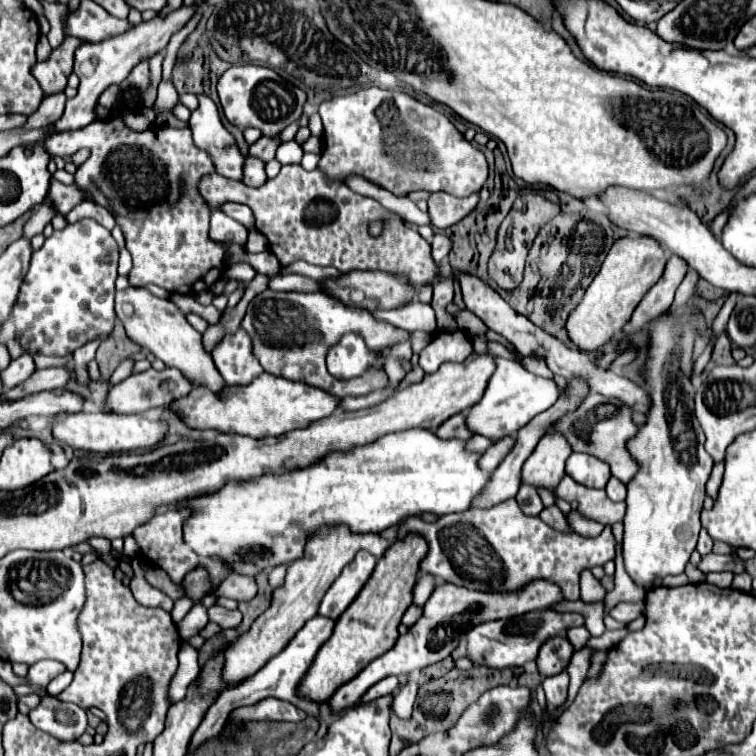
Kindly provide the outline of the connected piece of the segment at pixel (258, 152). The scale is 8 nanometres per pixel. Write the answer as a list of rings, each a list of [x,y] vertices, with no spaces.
[[[264,135],[254,145],[250,145],[250,155],[260,157],[264,161],[270,161],[270,159],[274,159],[278,145],[280,145],[280,135],[274,135],[274,137]]]

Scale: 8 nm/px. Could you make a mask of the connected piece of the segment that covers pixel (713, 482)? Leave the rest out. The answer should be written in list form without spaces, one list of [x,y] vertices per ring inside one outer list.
[[[720,461],[720,465],[714,465],[712,475],[708,479],[708,495],[712,495],[714,499],[716,499],[716,493],[720,489],[720,483],[722,483],[722,473],[724,473],[724,461]]]

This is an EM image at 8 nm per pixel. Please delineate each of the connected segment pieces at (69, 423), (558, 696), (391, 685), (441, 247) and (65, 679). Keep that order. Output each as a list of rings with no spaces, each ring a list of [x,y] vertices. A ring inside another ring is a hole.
[[[72,413],[52,425],[52,433],[58,441],[68,443],[76,449],[92,451],[92,453],[124,453],[136,449],[150,449],[158,445],[168,435],[168,421],[164,419],[148,419],[140,413]]]
[[[562,671],[558,675],[546,677],[542,681],[542,687],[546,691],[548,703],[552,703],[554,707],[562,707],[562,703],[566,701],[566,693],[568,693],[568,673]]]
[[[386,677],[386,679],[378,681],[372,689],[368,689],[368,693],[364,693],[362,701],[370,703],[370,701],[374,701],[374,699],[378,699],[378,697],[390,695],[390,693],[396,689],[396,685],[398,685],[398,677]]]
[[[436,233],[434,235],[434,241],[432,241],[432,257],[434,257],[434,261],[440,263],[448,255],[450,249],[452,249],[450,239],[444,237],[444,235],[440,235],[440,233]]]
[[[70,671],[60,673],[58,677],[54,677],[54,679],[50,681],[50,685],[48,685],[48,695],[60,695],[60,693],[70,685],[70,681],[72,681],[72,673],[70,673]]]

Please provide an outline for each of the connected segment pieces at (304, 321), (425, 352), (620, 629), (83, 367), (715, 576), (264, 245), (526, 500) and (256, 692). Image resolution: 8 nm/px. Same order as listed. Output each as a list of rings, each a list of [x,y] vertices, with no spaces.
[[[272,289],[258,293],[250,301],[246,315],[242,319],[242,329],[250,335],[254,345],[254,355],[260,359],[262,367],[268,373],[290,381],[302,381],[312,387],[320,387],[338,397],[366,395],[370,391],[384,389],[388,383],[386,373],[378,369],[368,369],[364,375],[348,381],[330,375],[324,359],[328,349],[334,343],[338,343],[340,335],[356,331],[364,337],[366,345],[372,351],[380,351],[408,339],[408,331],[396,329],[388,323],[374,321],[368,311],[346,307],[344,303],[336,301],[334,297],[328,297],[326,293],[286,293]]]
[[[438,331],[420,353],[420,367],[434,373],[444,361],[464,361],[472,353],[472,343],[464,331]]]
[[[610,615],[604,618],[604,622],[606,626],[605,633],[600,637],[591,637],[587,643],[587,647],[609,650],[629,634],[627,624],[615,620]]]
[[[96,339],[96,341],[90,341],[90,343],[86,343],[84,347],[76,349],[76,353],[72,355],[72,361],[74,361],[72,369],[74,369],[74,375],[76,375],[78,385],[82,385],[82,387],[86,387],[86,385],[90,383],[90,375],[88,375],[88,363],[94,359],[98,345],[100,345],[100,341],[98,341],[98,339]]]
[[[710,573],[710,575],[706,575],[706,581],[718,585],[718,587],[730,587],[732,573]]]
[[[252,229],[252,231],[250,231],[250,235],[248,235],[246,249],[248,249],[250,253],[260,253],[260,251],[268,249],[268,241],[264,239],[264,235],[260,235],[260,231]]]
[[[526,483],[520,487],[516,501],[526,515],[538,515],[544,509],[544,503],[542,503],[538,491],[532,485],[526,485]]]
[[[316,615],[316,617],[312,617],[310,621],[306,621],[304,627],[294,635],[294,639],[292,639],[276,657],[272,657],[258,673],[254,673],[252,677],[248,677],[248,679],[242,681],[240,685],[236,685],[236,687],[232,687],[232,689],[226,689],[226,691],[218,697],[218,701],[216,701],[216,703],[208,709],[208,713],[204,715],[204,719],[202,719],[200,727],[196,729],[196,733],[194,733],[190,745],[196,747],[196,745],[202,743],[204,739],[214,737],[214,735],[222,729],[222,725],[226,723],[228,713],[230,713],[232,709],[242,707],[242,705],[254,705],[254,703],[258,703],[258,701],[262,701],[262,699],[266,699],[266,697],[276,697],[276,699],[290,701],[290,703],[294,703],[298,709],[306,711],[308,715],[314,715],[320,722],[320,727],[316,735],[322,738],[327,732],[328,724],[320,717],[320,704],[298,699],[298,697],[296,697],[296,687],[298,687],[300,679],[304,677],[304,673],[308,671],[308,667],[312,665],[312,659],[314,659],[316,651],[320,649],[320,645],[332,635],[332,629],[334,629],[334,621],[328,619],[328,617]]]

